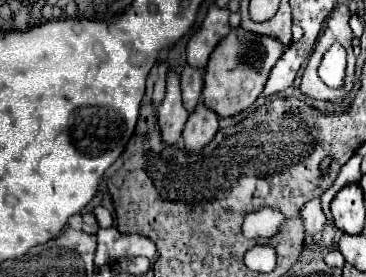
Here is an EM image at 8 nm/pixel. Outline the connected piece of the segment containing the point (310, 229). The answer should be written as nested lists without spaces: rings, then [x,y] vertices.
[[[313,198],[301,210],[301,218],[305,224],[305,236],[315,236],[325,226],[325,212],[321,208],[321,198]]]

